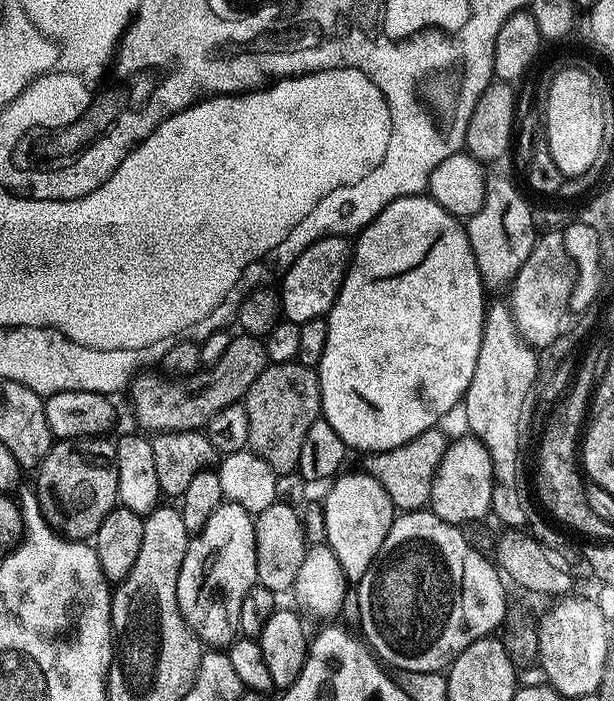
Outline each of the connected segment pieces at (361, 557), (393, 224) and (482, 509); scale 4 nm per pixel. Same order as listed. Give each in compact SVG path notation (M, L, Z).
M358 472L350 476L339 475L331 481L332 489L324 500L324 536L341 566L348 582L359 582L375 562L390 526L397 518L398 510L393 506L390 494L367 473Z
M427 195L407 196L387 204L379 214L355 237L352 248L352 259L348 265L348 273L328 311L328 333L326 334L326 350L318 365L320 377L320 407L323 419L338 430L342 442L349 449L360 451L360 454L385 452L394 450L422 434L426 430L437 427L440 419L459 405L464 398L464 391L470 386L470 378L474 378L474 366L478 366L478 350L482 346L482 330L484 329L484 281L480 279L480 271L468 241L465 225L457 217L450 215L436 200Z
M464 434L461 440L453 439L432 483L430 510L448 524L462 525L474 520L484 520L492 510L492 463L490 454L481 440Z

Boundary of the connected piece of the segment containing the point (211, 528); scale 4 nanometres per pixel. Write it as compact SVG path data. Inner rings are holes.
M227 502L210 514L210 522L189 539L186 558L178 574L178 606L188 627L201 645L220 650L237 639L238 614L246 594L258 583L253 513Z

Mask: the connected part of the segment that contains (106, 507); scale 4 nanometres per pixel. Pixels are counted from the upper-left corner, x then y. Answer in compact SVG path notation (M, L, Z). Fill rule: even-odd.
M108 438L56 440L35 473L36 501L44 521L66 540L87 541L118 504L116 445Z

